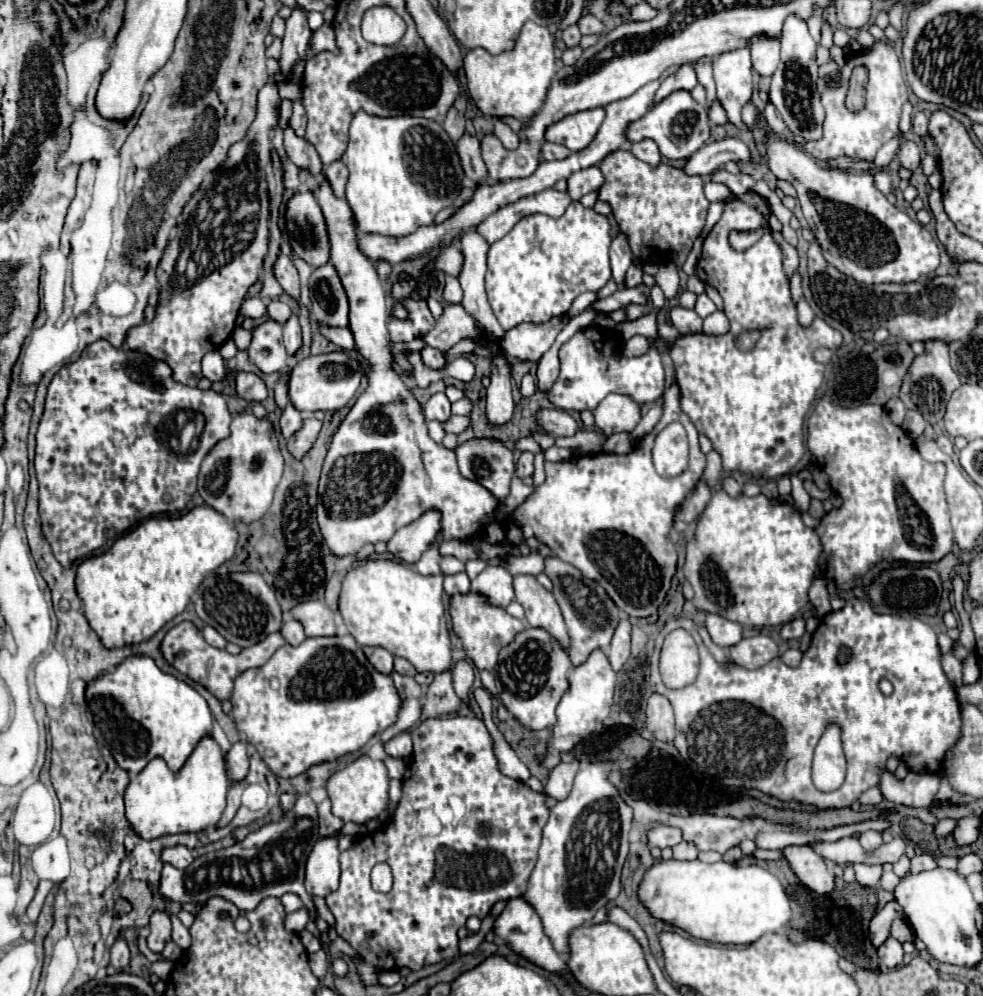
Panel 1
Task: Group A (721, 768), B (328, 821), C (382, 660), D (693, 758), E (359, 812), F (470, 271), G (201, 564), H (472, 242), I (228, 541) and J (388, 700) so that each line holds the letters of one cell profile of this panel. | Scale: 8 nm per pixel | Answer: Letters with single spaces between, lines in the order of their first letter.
A D
B
C
E
F H
G I
J

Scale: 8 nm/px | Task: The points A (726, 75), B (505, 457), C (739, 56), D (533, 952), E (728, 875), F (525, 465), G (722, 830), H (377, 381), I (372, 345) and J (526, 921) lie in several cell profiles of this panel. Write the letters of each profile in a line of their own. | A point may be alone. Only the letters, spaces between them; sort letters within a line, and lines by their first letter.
A C
B
D J
E
F
G
H I

